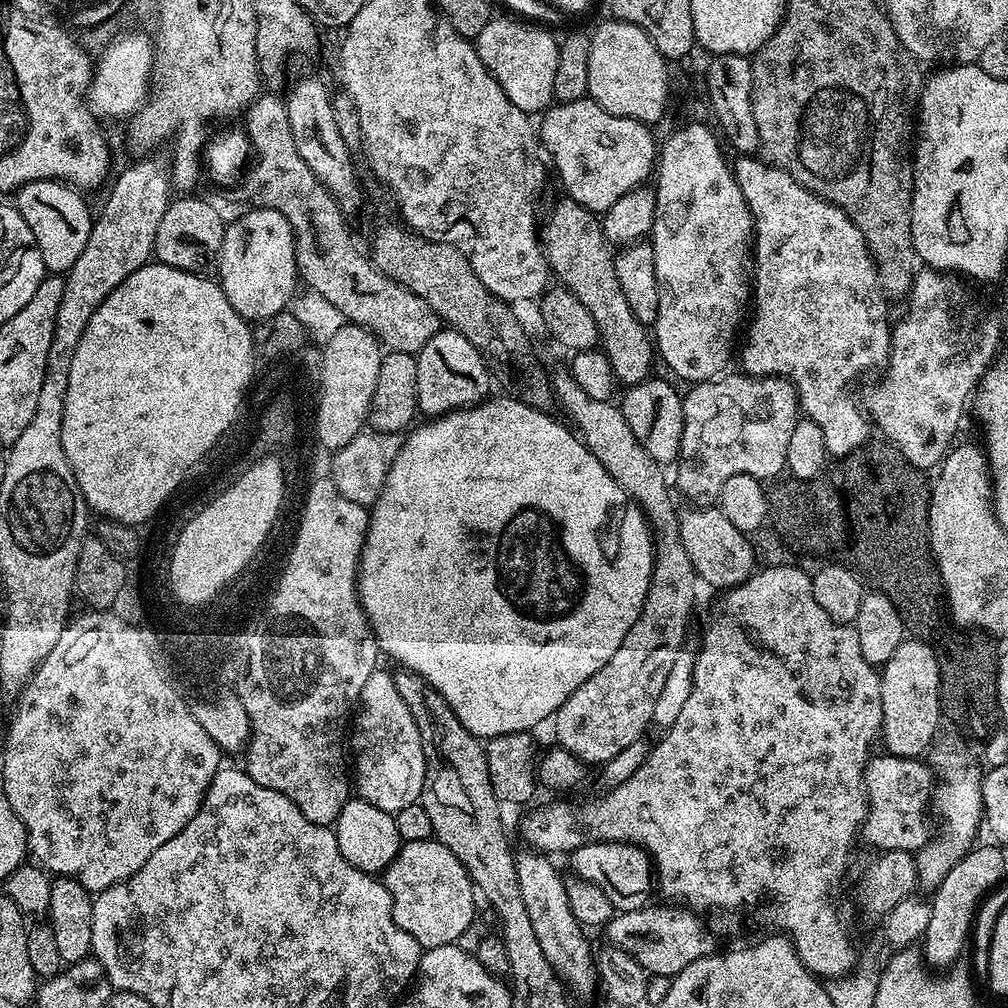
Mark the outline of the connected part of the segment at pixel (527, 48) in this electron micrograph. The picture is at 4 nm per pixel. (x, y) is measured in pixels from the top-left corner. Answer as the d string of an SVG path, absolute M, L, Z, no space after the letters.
M512 14L503 15L493 15L486 26L482 26L482 34L474 37L476 53L518 110L529 114L543 113L554 100L554 74L558 71L560 40L552 37L553 33L539 23Z

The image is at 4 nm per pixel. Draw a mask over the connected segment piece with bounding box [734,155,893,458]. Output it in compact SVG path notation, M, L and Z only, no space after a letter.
M741 155L737 159L737 164L734 164L736 181L746 198L748 209L752 215L752 230L754 233L754 307L750 312L752 325L748 328L748 341L745 342L744 349L740 352L740 364L744 367L741 369L749 376L775 376L782 380L789 380L792 387L796 390L799 411L807 419L814 421L822 430L822 434L826 438L826 450L829 457L843 458L854 450L858 450L863 444L869 443L871 436L868 435L874 432L873 425L870 423L865 409L861 405L859 408L856 405L855 398L852 397L852 383L859 376L866 375L871 368L876 368L876 370L883 369L888 362L888 355L892 349L893 330L890 320L888 324L889 301L884 293L880 291L878 270L872 260L870 250L862 238L862 232L858 230L858 226L854 226L854 222L850 222L847 214L838 206L823 200L818 193L812 192L806 186L799 184L789 172L782 171L781 168L777 168L771 162L758 159L755 155Z

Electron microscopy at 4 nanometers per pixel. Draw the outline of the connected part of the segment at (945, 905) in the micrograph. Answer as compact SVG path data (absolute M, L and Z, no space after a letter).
M987 843L974 846L961 860L954 862L950 874L946 874L946 878L942 878L940 885L931 893L929 925L922 937L922 952L929 961L932 959L936 964L951 965L954 962L951 960L956 959L963 948L965 951L980 901L1005 879L1005 853L995 843Z

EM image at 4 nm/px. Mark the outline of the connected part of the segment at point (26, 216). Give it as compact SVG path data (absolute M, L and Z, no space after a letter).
M35 180L23 184L14 193L14 207L22 214L26 226L30 226L30 234L34 234L34 242L49 273L68 273L74 262L78 262L78 254L86 250L94 212L80 196L83 195L77 189L58 180Z

